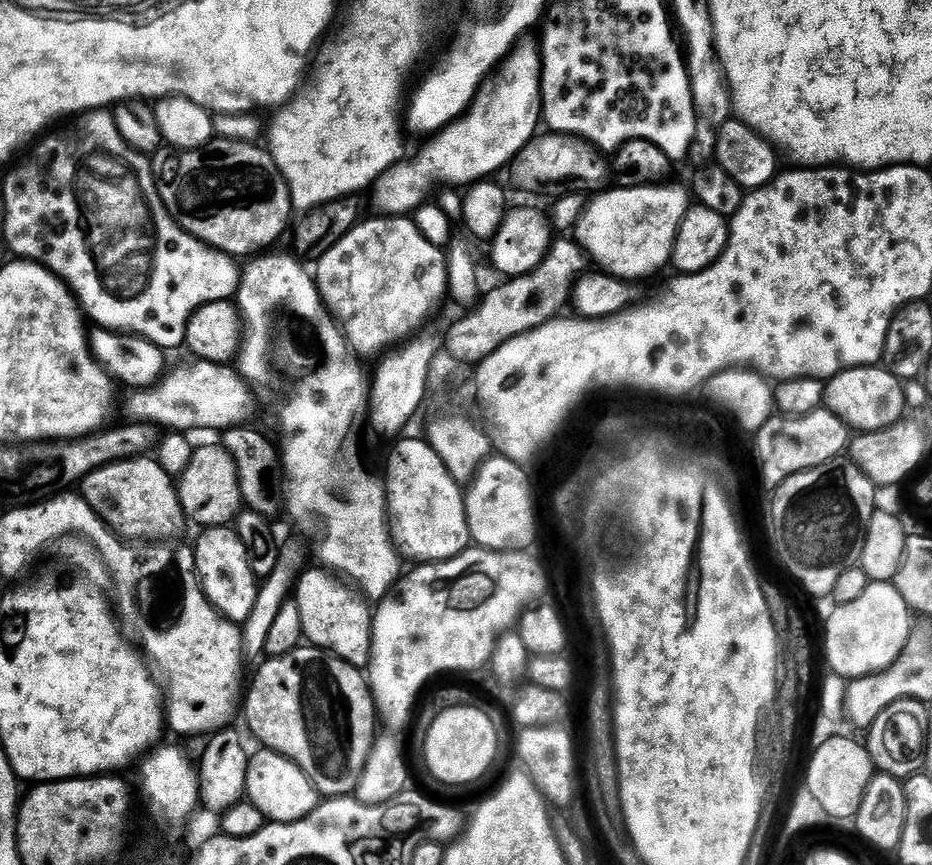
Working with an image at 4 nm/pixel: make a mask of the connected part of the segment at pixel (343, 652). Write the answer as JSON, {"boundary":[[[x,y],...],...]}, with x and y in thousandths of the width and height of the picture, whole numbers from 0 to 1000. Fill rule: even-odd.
{"boundary":[[[332,655],[322,665],[315,681],[315,697],[324,714],[326,740],[334,748],[354,754],[370,769],[394,773],[399,760],[400,704],[396,695],[377,674],[347,655]],[[396,702],[396,703],[395,703]]]}

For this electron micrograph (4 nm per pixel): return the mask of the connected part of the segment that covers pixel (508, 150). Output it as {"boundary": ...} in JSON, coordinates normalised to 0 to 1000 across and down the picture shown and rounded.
{"boundary":[[[562,44],[555,50],[554,54],[536,71],[534,77],[529,82],[528,87],[524,89],[515,99],[515,105],[511,108],[506,116],[506,121],[502,124],[502,128],[498,131],[500,135],[500,215],[505,215],[512,210],[518,209],[520,206],[528,206],[535,194],[544,195],[549,186],[554,184],[556,177],[564,170],[576,156],[575,139],[577,143],[577,135],[580,133],[579,128],[579,53],[573,45],[567,46]]]}

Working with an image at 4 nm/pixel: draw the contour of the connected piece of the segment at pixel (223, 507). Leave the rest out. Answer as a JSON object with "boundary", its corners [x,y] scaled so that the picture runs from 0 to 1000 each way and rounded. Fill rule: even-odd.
{"boundary":[[[235,512],[214,514],[207,521],[204,539],[191,553],[191,568],[198,598],[216,612],[248,607],[260,591],[255,539]]]}

